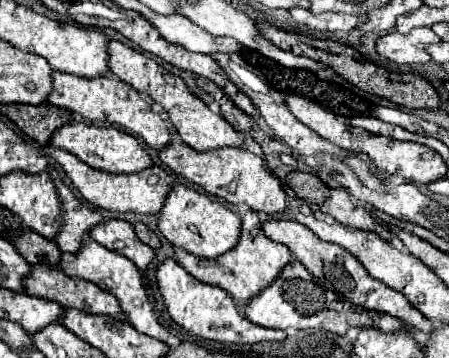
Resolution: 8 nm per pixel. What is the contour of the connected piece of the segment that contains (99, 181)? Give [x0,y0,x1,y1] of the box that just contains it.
[45,146,175,214]

